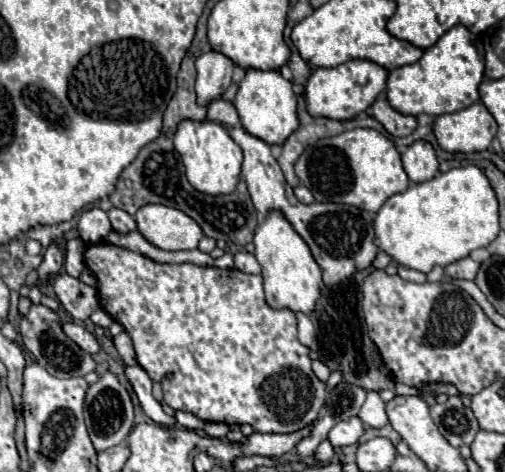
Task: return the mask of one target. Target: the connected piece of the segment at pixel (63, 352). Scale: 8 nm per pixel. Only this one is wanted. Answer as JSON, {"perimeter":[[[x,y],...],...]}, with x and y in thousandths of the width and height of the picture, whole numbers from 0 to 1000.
{"perimeter":[[[63,648],[55,657],[55,665],[44,669],[40,678],[40,708],[44,708],[44,725],[51,733],[51,742],[59,742],[71,758],[71,767],[79,775],[87,775],[103,797],[111,801],[143,801],[143,797],[166,797],[174,788],[186,784],[186,763],[174,746],[166,746],[162,737],[154,737],[150,725],[143,725],[127,699],[123,699],[123,678],[119,669],[99,657],[95,648]]]}

